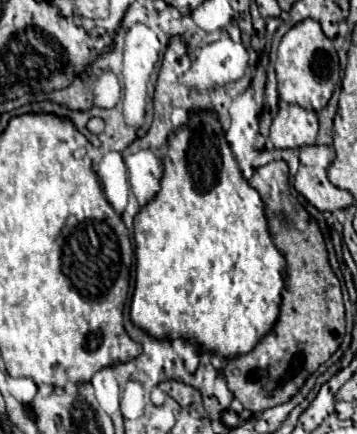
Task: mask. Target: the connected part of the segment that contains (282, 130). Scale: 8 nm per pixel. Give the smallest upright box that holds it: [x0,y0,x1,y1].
[270,105,318,149]

